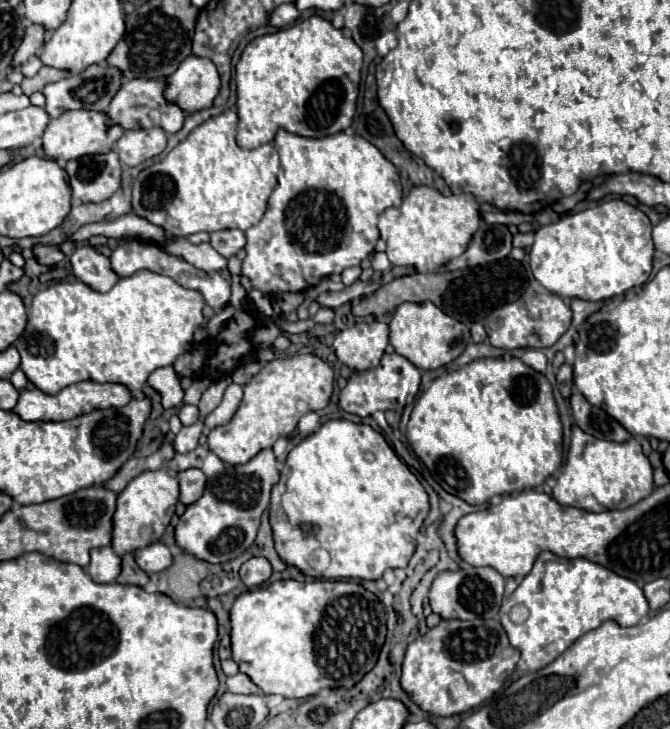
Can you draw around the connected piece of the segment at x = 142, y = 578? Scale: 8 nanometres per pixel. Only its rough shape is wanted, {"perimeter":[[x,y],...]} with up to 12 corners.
{"perimeter":[[125,553],[117,583],[145,587],[147,573],[135,565],[131,553]]}

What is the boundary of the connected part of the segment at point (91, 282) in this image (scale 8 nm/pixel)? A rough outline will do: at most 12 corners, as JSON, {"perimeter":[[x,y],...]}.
{"perimeter":[[91,245],[73,251],[77,279],[101,293],[119,279]]}

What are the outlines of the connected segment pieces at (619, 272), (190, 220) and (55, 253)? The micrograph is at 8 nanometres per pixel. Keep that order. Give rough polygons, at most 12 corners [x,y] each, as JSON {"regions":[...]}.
{"regions":[[[603,201],[539,227],[533,276],[611,299],[651,273],[653,223]],[[238,116],[195,127],[133,183],[175,237],[249,229],[277,185],[273,145]],[[35,245],[33,253],[43,265],[65,259],[59,247]]]}

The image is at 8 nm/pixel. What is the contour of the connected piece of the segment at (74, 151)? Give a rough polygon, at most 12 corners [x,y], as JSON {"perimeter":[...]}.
{"perimeter":[[65,111],[51,119],[43,151],[79,159],[111,151],[121,127],[105,113]]}

